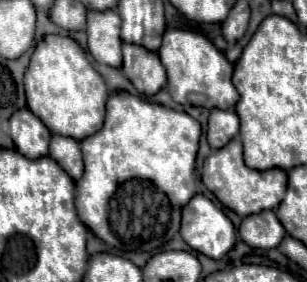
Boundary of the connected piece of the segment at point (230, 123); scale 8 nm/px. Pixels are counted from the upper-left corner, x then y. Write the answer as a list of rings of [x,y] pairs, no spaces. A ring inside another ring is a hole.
[[[213,110],[207,126],[207,140],[213,150],[219,150],[239,134],[237,114],[233,110]]]

